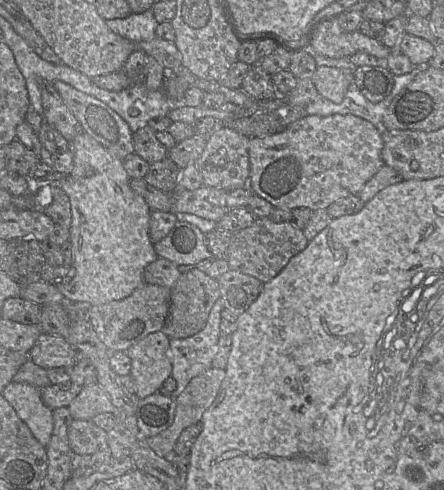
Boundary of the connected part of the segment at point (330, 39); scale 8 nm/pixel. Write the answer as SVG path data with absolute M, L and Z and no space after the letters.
M339 22L325 23L314 35L311 51L328 58L348 58L357 52L387 58L393 51L380 40L370 38L359 30L343 32Z

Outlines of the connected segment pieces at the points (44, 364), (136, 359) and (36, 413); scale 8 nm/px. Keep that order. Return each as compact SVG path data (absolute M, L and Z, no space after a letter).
M42 333L29 351L29 359L37 366L48 370L74 367L79 354L64 337Z
M163 331L147 335L126 351L131 359L131 372L136 395L144 399L159 391L172 374L169 360L170 339Z
M12 381L4 388L2 395L35 439L46 447L52 435L54 420L53 410L42 401L41 388Z

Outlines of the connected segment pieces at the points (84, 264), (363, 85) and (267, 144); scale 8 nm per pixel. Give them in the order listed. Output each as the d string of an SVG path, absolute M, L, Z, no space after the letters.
M86 132L70 142L73 152L73 169L60 182L70 202L69 242L72 245L72 280L56 286L70 301L101 305L130 296L143 283L145 268L158 258L149 236L151 209L144 198L130 187L131 178L123 167L123 159L106 150Z
M364 65L355 68L354 82L368 101L378 103L391 92L394 75L388 68Z
M351 114L308 115L283 131L249 141L248 186L275 208L326 209L334 202L357 195L383 167L382 129Z

